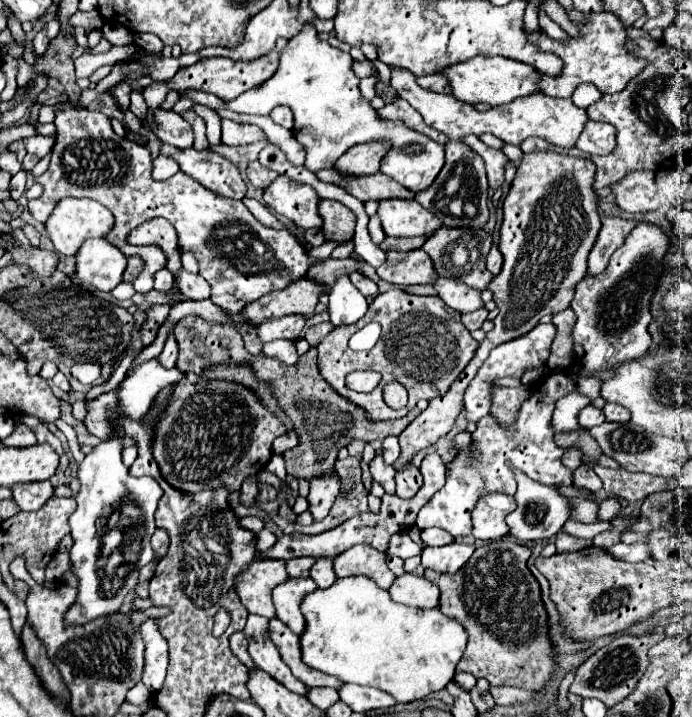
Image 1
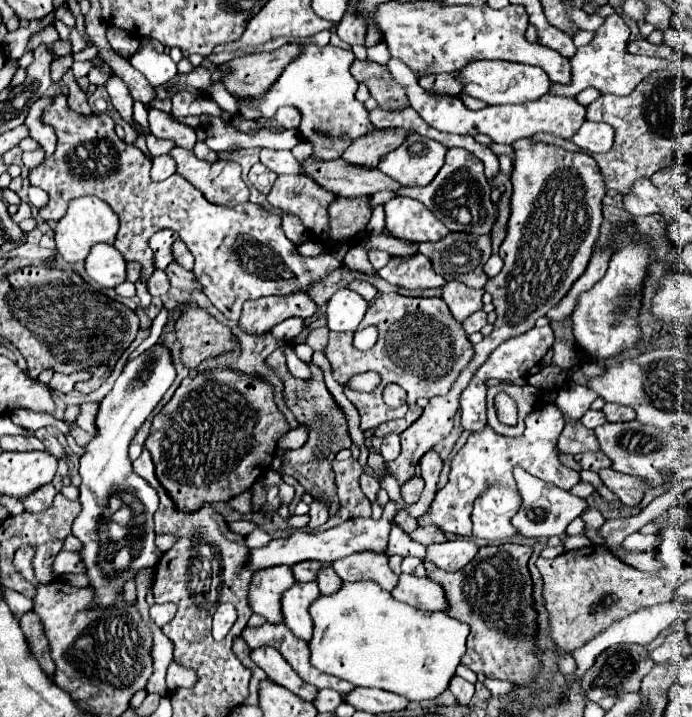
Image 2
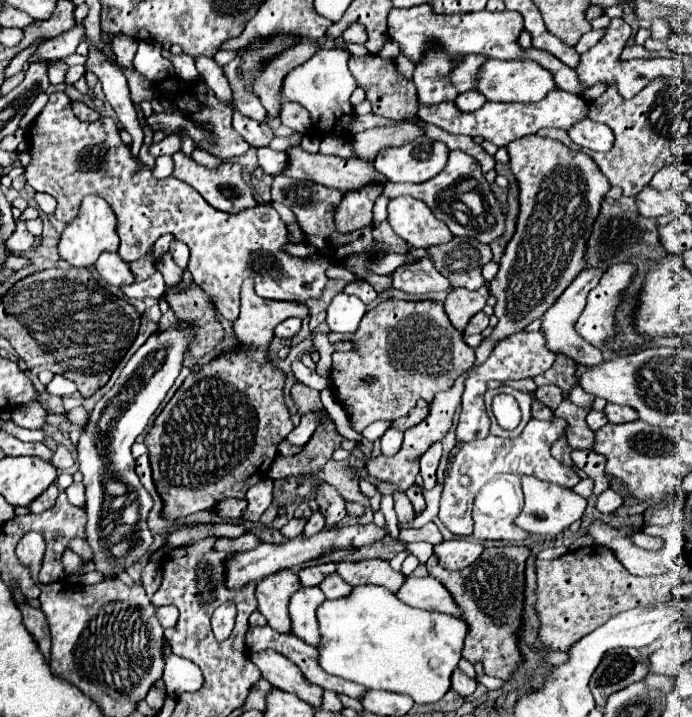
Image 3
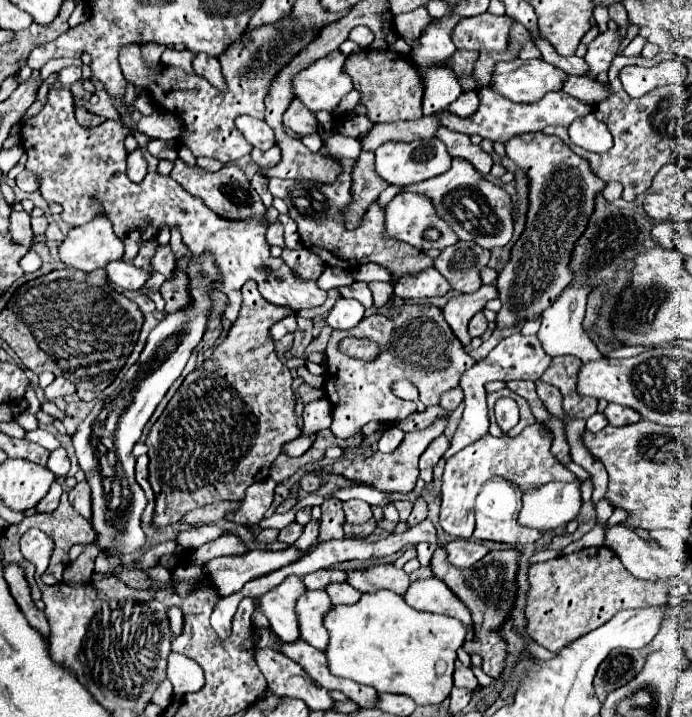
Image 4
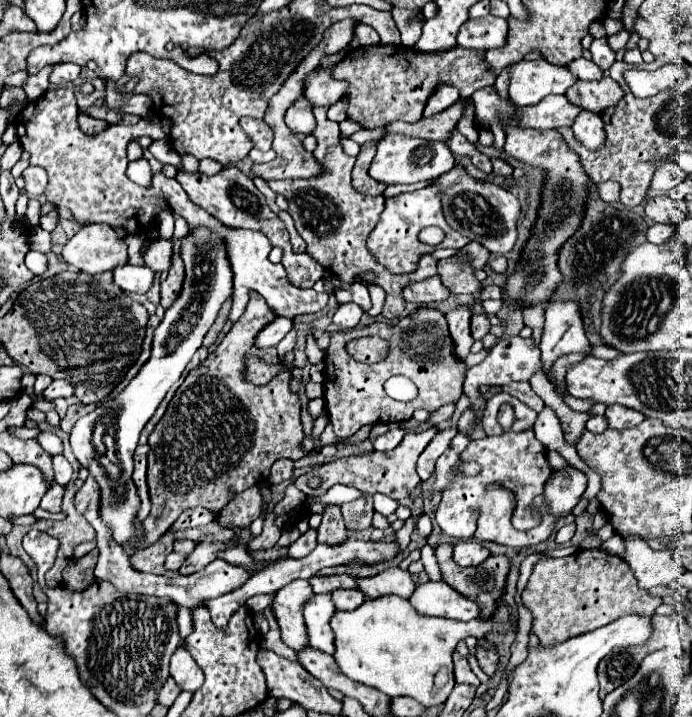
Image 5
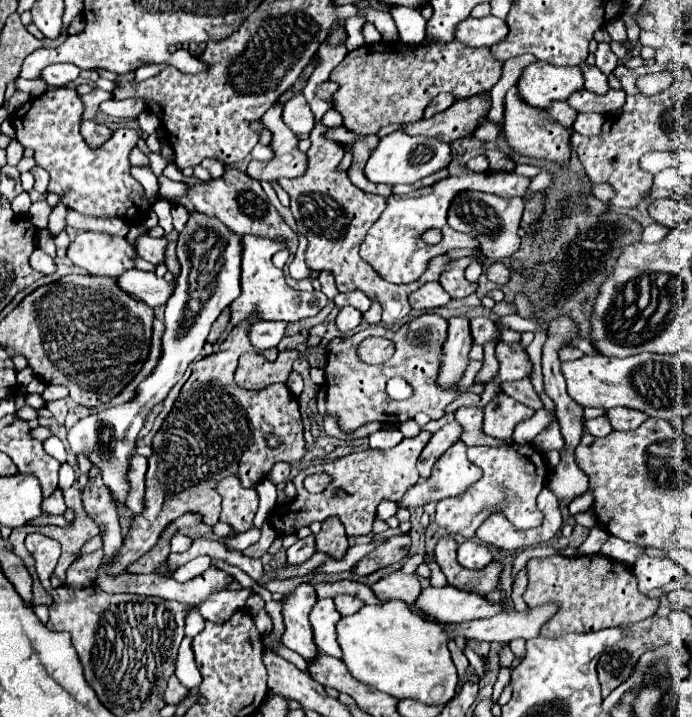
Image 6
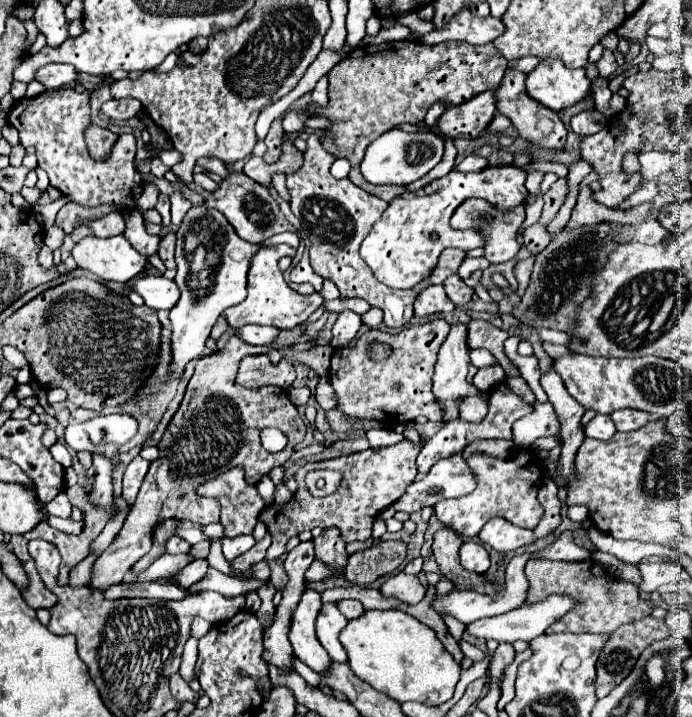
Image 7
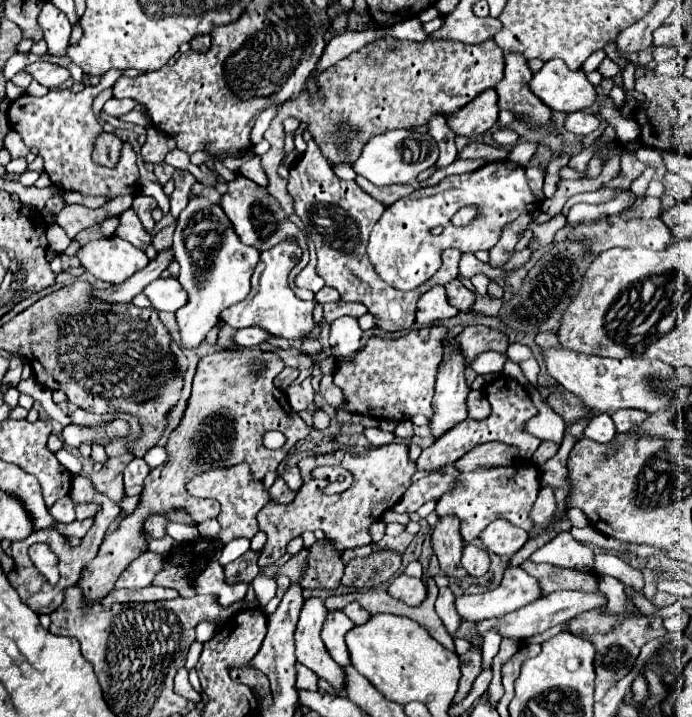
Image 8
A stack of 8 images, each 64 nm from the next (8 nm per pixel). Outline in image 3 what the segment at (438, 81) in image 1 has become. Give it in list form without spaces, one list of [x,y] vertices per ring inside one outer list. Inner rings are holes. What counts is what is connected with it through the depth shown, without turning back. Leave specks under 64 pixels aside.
[[[466,56],[452,72],[450,82],[458,92],[466,92],[472,88],[472,76],[476,76],[476,68],[484,62],[484,56]]]

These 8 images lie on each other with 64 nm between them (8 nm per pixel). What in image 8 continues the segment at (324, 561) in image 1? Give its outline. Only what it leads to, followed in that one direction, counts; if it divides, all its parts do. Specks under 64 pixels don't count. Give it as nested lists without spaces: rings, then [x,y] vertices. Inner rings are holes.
[[[350,602],[348,606],[344,606],[344,614],[354,622],[354,624],[364,624],[364,620],[368,620],[368,612],[360,606],[360,604],[356,604],[356,602]]]

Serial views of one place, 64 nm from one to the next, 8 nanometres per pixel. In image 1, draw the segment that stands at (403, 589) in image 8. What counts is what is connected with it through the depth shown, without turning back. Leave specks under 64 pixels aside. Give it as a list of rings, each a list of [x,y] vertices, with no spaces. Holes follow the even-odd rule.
[[[356,544],[342,554],[332,558],[334,572],[338,578],[344,576],[368,576],[372,578],[380,588],[388,590],[392,580],[396,578],[392,570],[386,564],[386,554],[378,552],[370,544]]]

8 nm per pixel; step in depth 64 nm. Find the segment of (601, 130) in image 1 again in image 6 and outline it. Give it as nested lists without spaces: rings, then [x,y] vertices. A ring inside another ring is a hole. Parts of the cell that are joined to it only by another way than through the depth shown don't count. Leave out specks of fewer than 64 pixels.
[[[578,114],[572,128],[584,136],[598,136],[602,130],[602,124],[604,124],[602,114]]]

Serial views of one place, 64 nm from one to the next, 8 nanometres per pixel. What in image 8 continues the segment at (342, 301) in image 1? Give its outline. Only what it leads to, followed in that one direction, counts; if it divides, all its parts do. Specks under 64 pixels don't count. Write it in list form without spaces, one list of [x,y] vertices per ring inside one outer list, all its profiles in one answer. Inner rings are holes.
[[[342,316],[334,320],[330,328],[330,346],[332,346],[334,358],[340,358],[340,356],[348,358],[356,350],[360,350],[362,348],[360,338],[362,338],[362,330],[358,326],[358,318]]]

